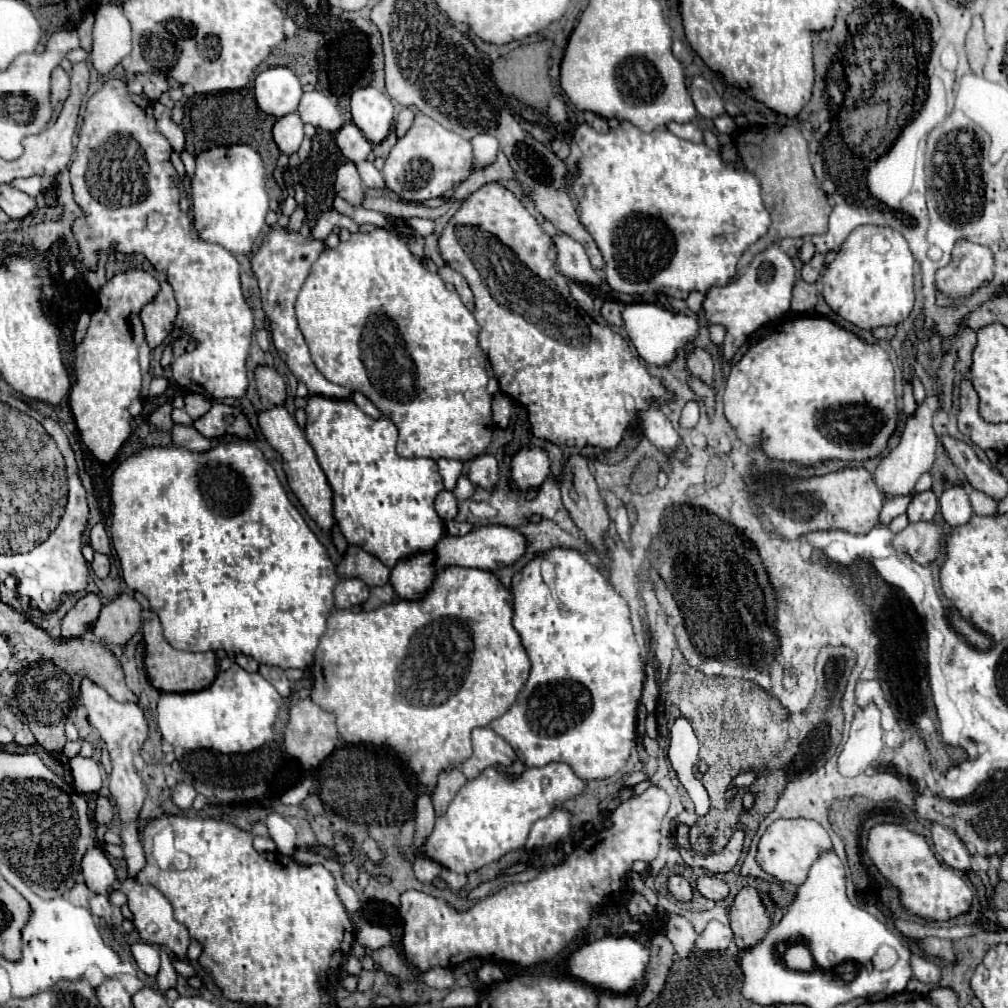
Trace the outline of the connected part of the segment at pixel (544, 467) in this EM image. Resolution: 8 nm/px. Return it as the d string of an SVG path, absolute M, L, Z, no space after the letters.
M538 447L522 449L512 459L510 481L518 491L530 491L530 489L538 489L548 477L548 473L550 473L550 463L546 451Z

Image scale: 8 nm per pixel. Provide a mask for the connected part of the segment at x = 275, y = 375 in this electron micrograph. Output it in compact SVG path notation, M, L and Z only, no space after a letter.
M270 367L256 369L256 385L260 397L270 405L284 405L286 401L286 383L284 377Z

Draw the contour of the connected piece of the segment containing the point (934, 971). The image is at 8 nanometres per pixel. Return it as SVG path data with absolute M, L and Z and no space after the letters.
M912 955L910 959L912 965L912 973L918 981L922 983L938 983L940 981L940 967L920 955Z

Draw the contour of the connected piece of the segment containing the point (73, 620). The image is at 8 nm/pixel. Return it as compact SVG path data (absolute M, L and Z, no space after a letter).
M86 593L62 619L62 637L82 637L88 625L92 625L102 609L102 597L98 593Z

